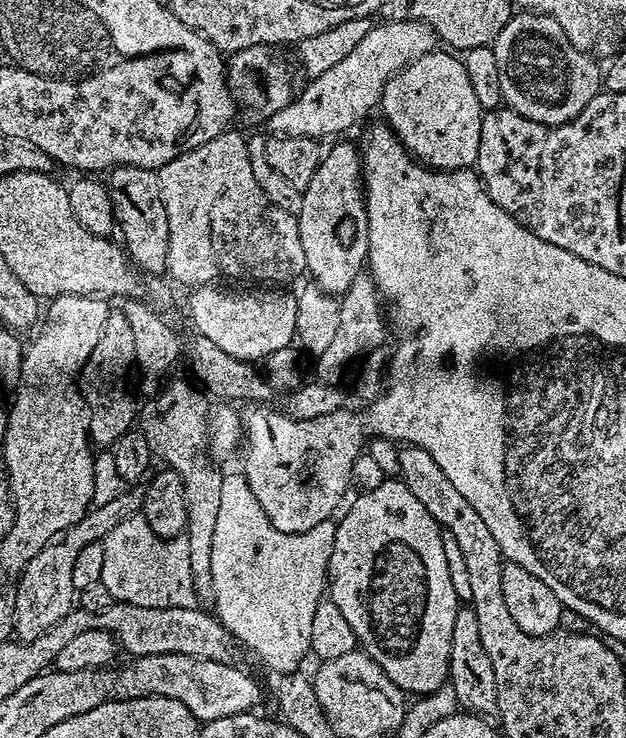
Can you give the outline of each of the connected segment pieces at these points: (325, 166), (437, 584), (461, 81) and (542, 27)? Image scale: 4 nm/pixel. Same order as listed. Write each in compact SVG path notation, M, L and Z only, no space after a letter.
M336 144L321 155L318 170L314 170L314 178L310 178L310 186L302 192L302 210L296 215L296 221L311 283L334 297L343 296L350 282L365 271L368 259L362 152L357 145L355 148L352 144Z
M387 479L382 482L382 486L369 492L360 492L357 500L352 505L347 505L348 513L344 517L339 517L336 526L336 537L334 538L334 550L330 554L328 563L328 580L330 581L330 599L338 610L342 610L346 623L350 625L350 630L354 630L356 643L359 651L364 652L371 658L378 667L394 682L394 686L401 688L406 694L425 694L438 690L448 680L448 663L450 662L450 633L454 630L454 618L458 607L458 597L454 590L454 582L450 582L450 566L446 566L446 554L442 550L442 538L444 532L436 519L410 494L410 490L404 485L401 479Z
M433 50L417 60L411 60L401 72L392 76L384 87L379 107L384 108L383 119L388 127L421 164L433 170L454 172L458 168L472 168L475 165L478 158L482 110L478 106L478 97L470 86L470 78L466 78L463 59L451 51L440 51Z
M517 11L491 47L494 58L498 58L504 104L527 120L565 124L602 91L601 65L596 65L599 63L585 52L579 52L566 38L566 30L541 12Z

